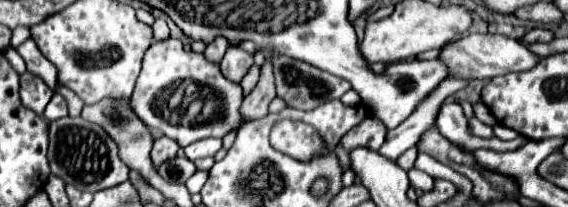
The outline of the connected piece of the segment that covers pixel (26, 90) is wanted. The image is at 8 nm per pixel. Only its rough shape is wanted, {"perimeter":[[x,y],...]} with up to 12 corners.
{"perimeter":[[28,71],[20,76],[20,99],[36,115],[54,91]]}

